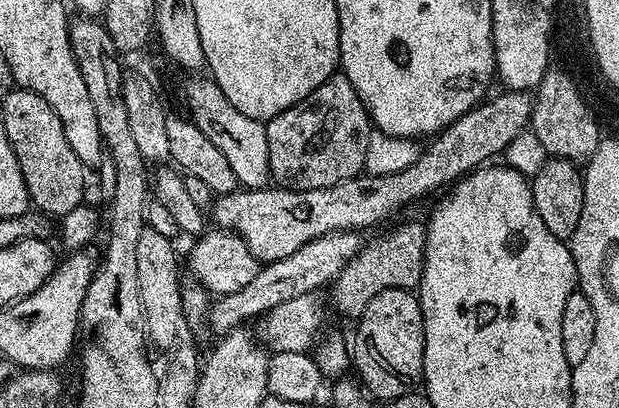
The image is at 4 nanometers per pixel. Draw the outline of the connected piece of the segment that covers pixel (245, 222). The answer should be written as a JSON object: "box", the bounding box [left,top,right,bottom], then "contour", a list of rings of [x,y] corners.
{"box":[212,91,534,263],"contour":[[[501,91],[498,97],[491,97],[436,134],[422,148],[419,159],[403,171],[352,177],[343,183],[335,183],[335,187],[319,187],[315,191],[280,187],[238,188],[214,200],[212,224],[226,233],[239,235],[258,263],[287,259],[287,255],[295,255],[299,247],[328,233],[365,231],[368,225],[379,224],[388,213],[397,213],[412,201],[419,201],[441,188],[444,190],[465,174],[492,162],[496,153],[497,156],[504,154],[507,143],[511,143],[515,135],[530,128],[534,98],[528,92]]]}

